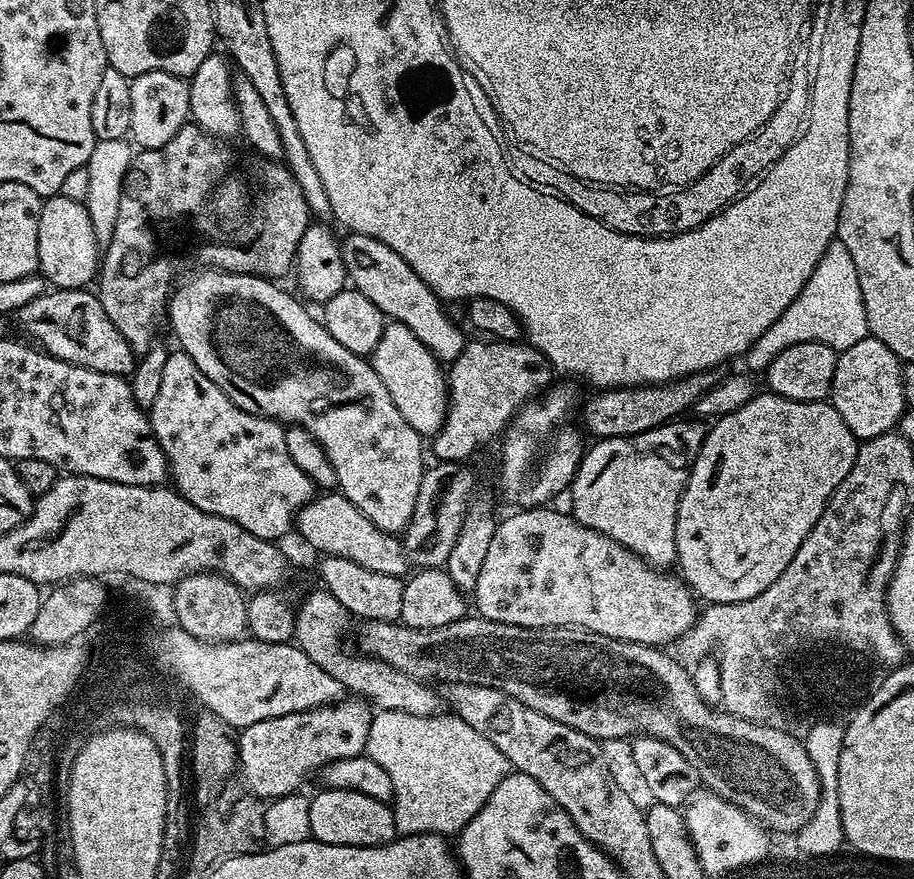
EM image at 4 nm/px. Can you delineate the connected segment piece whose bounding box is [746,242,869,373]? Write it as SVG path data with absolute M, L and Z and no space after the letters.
M833 242L798 298L784 311L782 318L778 318L778 322L774 322L774 326L770 326L770 330L766 330L766 334L754 342L752 349L746 353L746 361L754 371L763 373L768 363L790 346L818 342L830 346L839 354L854 346L854 342L862 342L867 335L869 330L862 302L862 286L858 286L854 258L850 258L850 250L846 250L844 244Z

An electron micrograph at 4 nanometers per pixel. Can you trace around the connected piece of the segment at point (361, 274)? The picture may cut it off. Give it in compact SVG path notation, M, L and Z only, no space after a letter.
M357 232L345 237L340 246L340 253L348 271L351 287L366 294L366 298L370 298L370 302L374 302L374 306L378 306L378 310L382 310L382 314L389 321L410 326L418 342L426 345L437 360L457 360L464 349L466 337L463 330L448 317L448 312L444 309L445 301L437 296L435 290L426 282L422 282L422 278L414 274L412 267L400 255L394 254L390 246L386 246L386 242L378 242L378 238L366 238Z

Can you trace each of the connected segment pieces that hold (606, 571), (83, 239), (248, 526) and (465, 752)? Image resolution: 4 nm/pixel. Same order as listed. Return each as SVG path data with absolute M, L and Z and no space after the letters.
M541 506L538 508L525 508L513 511L513 516L501 519L496 526L494 538L490 538L490 550L486 554L486 562L482 562L482 574L476 583L474 599L478 607L479 615L494 622L506 622L514 626L526 626L527 628L585 628L594 634L606 634L606 638L618 638L635 644L651 644L653 646L668 646L671 640L679 636L687 637L691 633L692 625L696 622L698 615L697 597L691 588L684 583L679 575L667 576L667 571L648 563L644 557L632 552L626 546L614 542L601 532L591 532L583 528L567 511L555 512L552 506Z
M59 194L47 197L40 205L38 218L38 258L39 275L53 289L82 288L97 279L98 269L102 264L102 244L94 234L90 214L83 203L71 200Z
M172 350L168 353L166 370L162 370L162 386L158 390L158 398L154 398L152 403L150 419L152 421L152 434L164 452L166 468L170 473L170 480L172 476L173 482L171 481L171 483L174 485L175 491L186 497L194 506L198 506L198 510L206 510L206 514L218 514L218 518L238 522L238 526L242 526L242 530L250 530L250 534L254 534L258 538L277 542L283 538L284 534L293 531L296 516L314 499L312 480L306 478L306 474L302 474L302 469L294 462L294 458L290 458L290 450L286 448L285 425L278 420L267 420L265 416L255 416L238 406L234 406L234 402L230 402L230 398L226 398L226 394L222 394L222 390L218 390L218 386L214 386L214 382L210 382L210 378L206 378L206 374L202 374L202 370L198 370L198 366L194 366L194 358L190 358L183 350Z
M402 710L377 711L370 722L370 734L366 738L364 752L394 782L394 811L396 814L396 831L400 836L421 836L435 832L445 838L455 837L482 810L482 806L494 794L498 782L507 776L510 765L506 754L484 735L474 730L462 718L455 714L439 716L419 716L406 714Z

